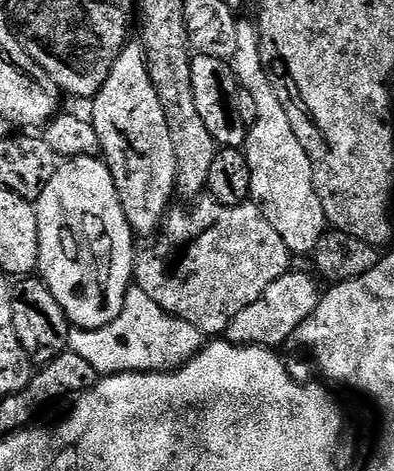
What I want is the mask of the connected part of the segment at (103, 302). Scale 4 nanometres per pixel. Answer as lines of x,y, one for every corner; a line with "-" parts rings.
74,156
71,160
58,163
35,207
39,218
37,272
51,294
55,294
55,302
59,302
70,325
74,329
102,328
119,318
125,296
134,283
135,233
127,222
127,214
117,197
111,170
104,160
97,156

